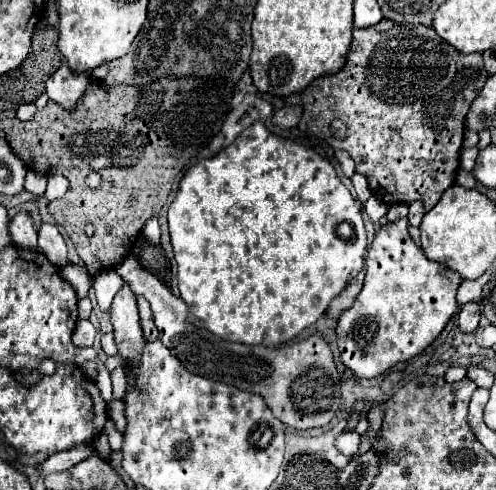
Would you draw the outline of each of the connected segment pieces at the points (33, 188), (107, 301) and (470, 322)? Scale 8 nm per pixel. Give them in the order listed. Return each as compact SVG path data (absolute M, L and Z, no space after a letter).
M28 172L28 174L26 174L26 190L32 192L34 196L42 196L44 190L46 190L46 176Z
M110 270L110 272L104 272L100 274L96 280L94 280L94 290L96 290L96 298L98 298L98 306L102 312L110 312L110 306L112 306L112 298L116 294L116 290L122 286L122 278Z
M470 302L466 306L462 306L460 314L458 314L458 328L464 334L472 334L478 328L478 320L480 320L480 304Z

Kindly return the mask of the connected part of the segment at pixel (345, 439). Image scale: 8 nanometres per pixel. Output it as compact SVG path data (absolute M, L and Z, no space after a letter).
M344 432L344 434L340 434L338 436L338 440L336 440L336 448L342 452L342 454L346 454L346 456L354 456L356 452L358 452L358 448L360 448L360 434L356 434L356 432Z

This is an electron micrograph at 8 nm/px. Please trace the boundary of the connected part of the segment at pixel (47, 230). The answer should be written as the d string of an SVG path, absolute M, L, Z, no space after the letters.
M44 224L38 234L38 250L44 252L54 264L64 264L66 260L66 244L58 232L56 224Z

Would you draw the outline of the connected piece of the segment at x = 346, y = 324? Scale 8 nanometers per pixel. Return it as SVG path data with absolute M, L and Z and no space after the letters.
M408 220L382 226L366 252L364 288L348 312L338 320L336 342L342 364L358 378L384 374L396 362L422 354L454 316L456 290L462 278L456 272L440 272L442 266L424 256L408 236Z

